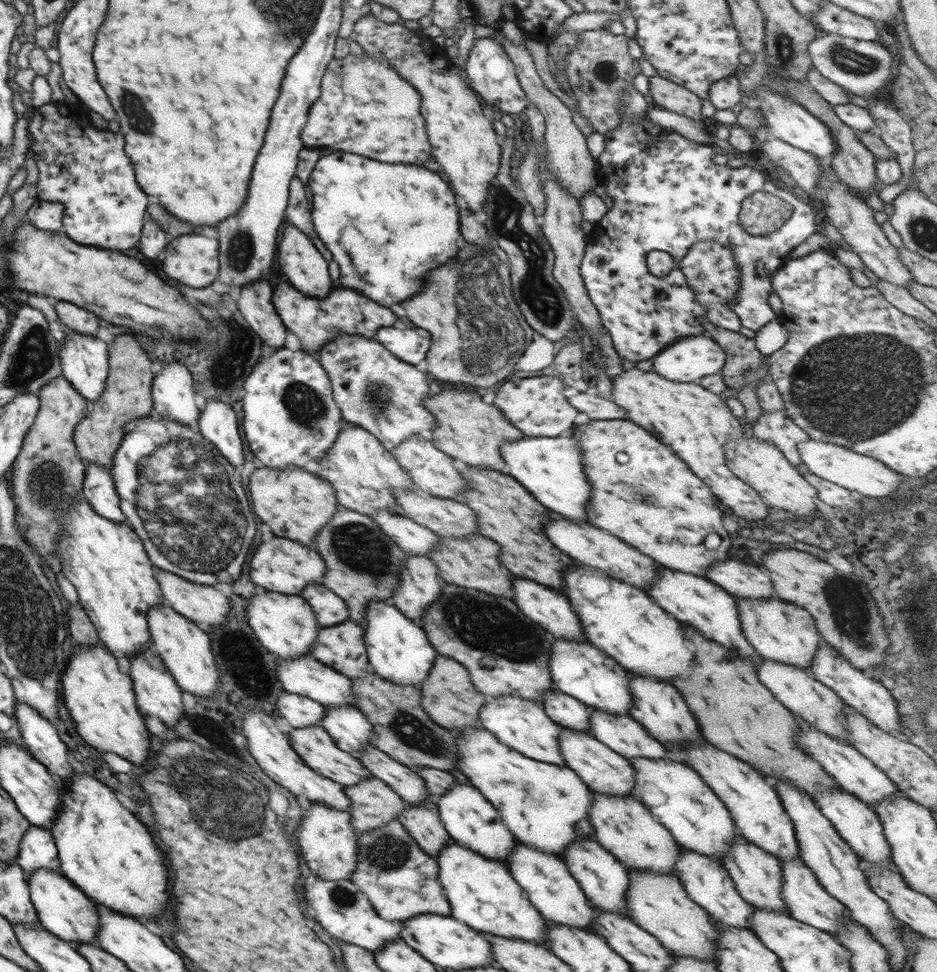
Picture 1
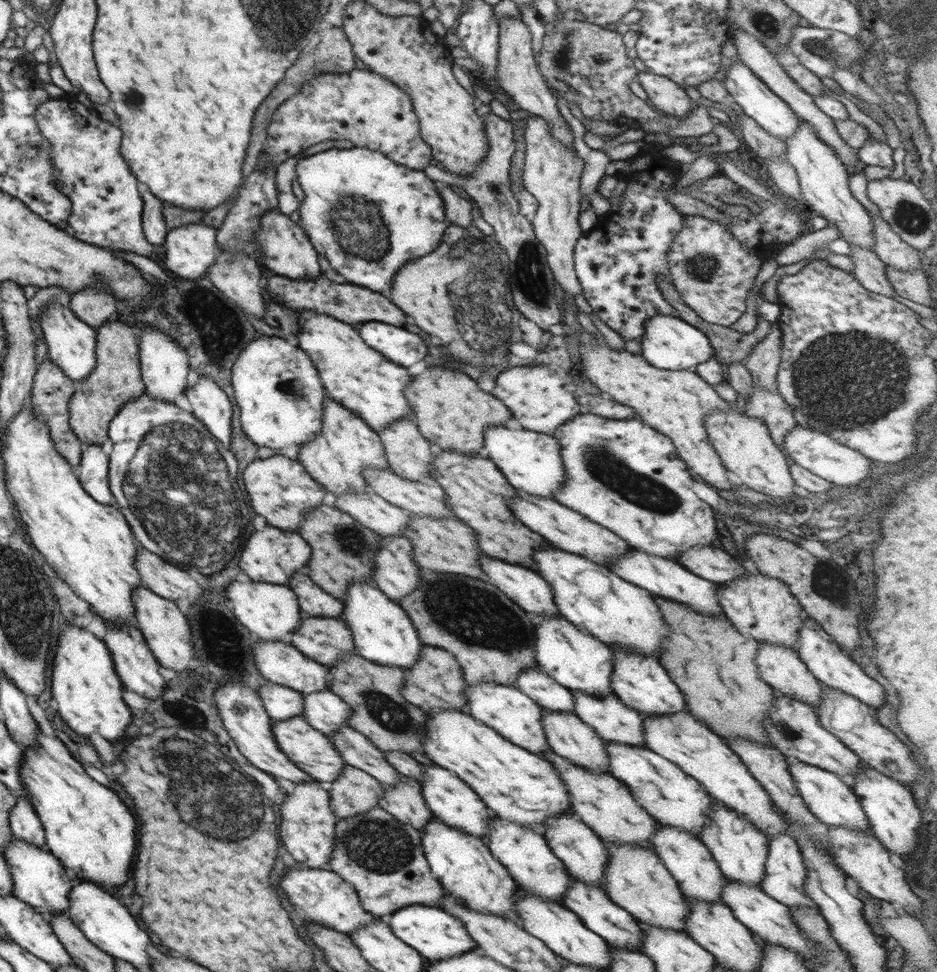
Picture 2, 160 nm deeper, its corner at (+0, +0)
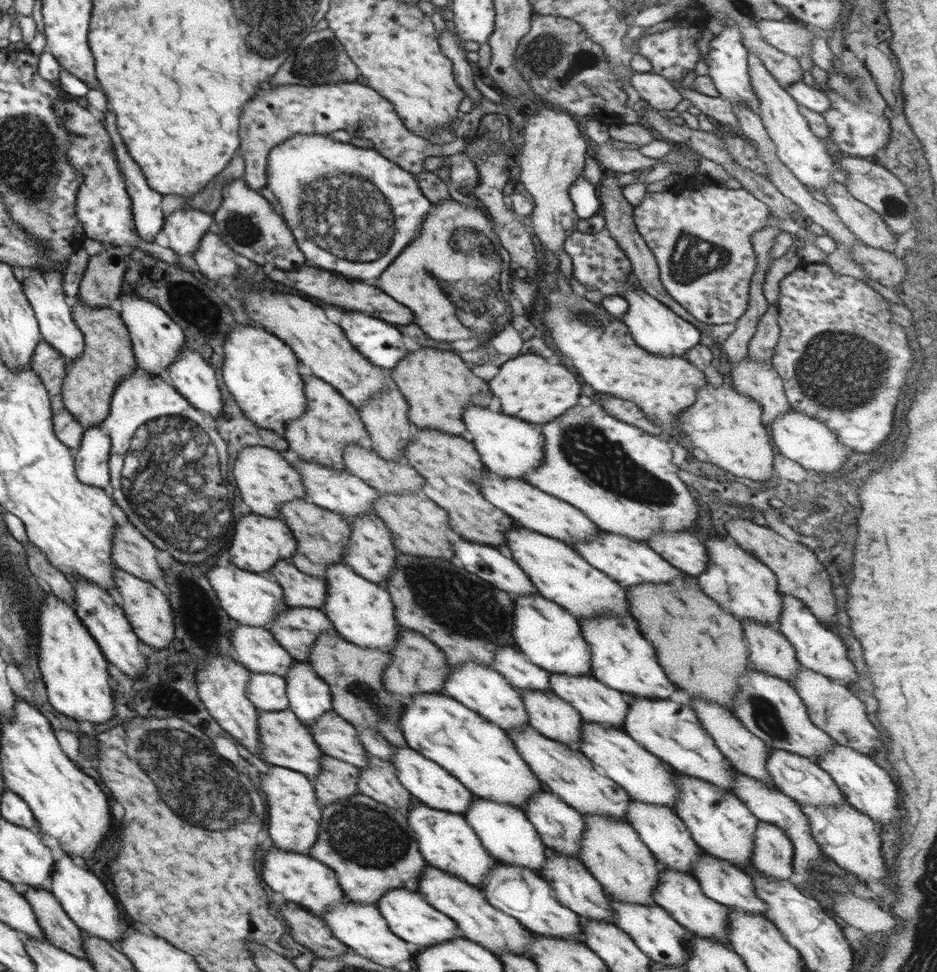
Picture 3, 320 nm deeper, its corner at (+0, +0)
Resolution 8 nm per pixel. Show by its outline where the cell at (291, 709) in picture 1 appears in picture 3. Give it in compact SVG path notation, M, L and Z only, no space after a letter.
M252 673L247 684L247 697L260 711L278 712L289 708L285 678L277 674Z

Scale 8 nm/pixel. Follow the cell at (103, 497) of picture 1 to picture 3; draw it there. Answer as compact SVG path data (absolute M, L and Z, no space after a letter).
M92 426L84 431L80 446L74 453L75 474L80 482L102 487L106 492L112 491L109 476L109 456L111 440L100 426Z

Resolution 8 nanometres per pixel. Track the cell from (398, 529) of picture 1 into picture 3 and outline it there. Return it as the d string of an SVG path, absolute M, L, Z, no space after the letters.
M294 460L291 466L302 477L306 500L310 500L316 506L321 506L349 519L358 515L371 515L374 513L375 500L380 493L360 478L349 474L347 471L324 468L322 464L312 464L312 462L306 462L306 460Z

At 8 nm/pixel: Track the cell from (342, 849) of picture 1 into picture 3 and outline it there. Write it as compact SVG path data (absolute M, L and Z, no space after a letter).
M268 765L268 772L260 774L258 781L266 795L269 836L275 846L283 851L308 854L318 838L321 821L321 804L310 777L289 768Z

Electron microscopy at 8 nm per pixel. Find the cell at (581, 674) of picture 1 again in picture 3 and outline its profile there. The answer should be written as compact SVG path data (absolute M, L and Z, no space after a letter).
M539 593L513 596L513 631L516 648L527 656L532 664L550 674L566 676L593 676L591 652L584 640L578 618L559 604Z

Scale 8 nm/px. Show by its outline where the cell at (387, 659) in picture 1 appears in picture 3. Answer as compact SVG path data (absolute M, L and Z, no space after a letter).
M332 563L325 572L327 599L322 611L330 619L336 632L348 642L369 649L389 653L399 635L391 596L382 585L366 580L346 564Z

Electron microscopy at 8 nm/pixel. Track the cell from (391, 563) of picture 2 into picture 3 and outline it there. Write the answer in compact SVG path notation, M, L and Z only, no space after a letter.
M375 513L358 515L349 520L352 536L350 536L350 544L343 554L343 562L366 580L383 586L391 575L391 570L395 567L395 556L398 552L394 545L394 539L392 539L392 533L390 533L384 521Z

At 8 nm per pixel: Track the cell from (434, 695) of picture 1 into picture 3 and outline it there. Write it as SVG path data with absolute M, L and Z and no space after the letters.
M400 626L397 641L389 652L391 663L384 669L385 689L406 698L422 693L442 693L444 683L448 680L450 667L445 654L431 640L419 632L410 631Z

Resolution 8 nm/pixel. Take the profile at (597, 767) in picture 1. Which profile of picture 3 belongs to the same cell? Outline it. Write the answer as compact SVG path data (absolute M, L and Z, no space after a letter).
M518 689L527 709L529 724L545 737L580 751L581 714L552 691Z

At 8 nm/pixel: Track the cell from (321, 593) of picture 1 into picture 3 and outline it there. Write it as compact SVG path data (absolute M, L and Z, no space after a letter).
M286 559L277 560L267 575L282 587L283 599L288 606L322 610L327 599L324 580L302 572Z

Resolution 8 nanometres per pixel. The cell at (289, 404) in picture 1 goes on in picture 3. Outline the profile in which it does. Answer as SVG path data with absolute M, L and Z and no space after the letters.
M255 324L232 327L222 348L224 348L225 357L222 376L244 416L250 419L256 428L270 430L283 436L284 431L288 428L288 422L294 422L294 419L304 416L304 412L308 408L308 401L306 401L303 391L303 377L298 372L299 360L294 351L283 340L280 340L280 337L274 336L262 326Z

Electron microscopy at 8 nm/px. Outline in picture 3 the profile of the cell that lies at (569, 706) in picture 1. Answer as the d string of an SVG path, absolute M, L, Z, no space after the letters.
M513 646L497 648L492 668L516 689L551 691L547 670L532 664L524 653Z

